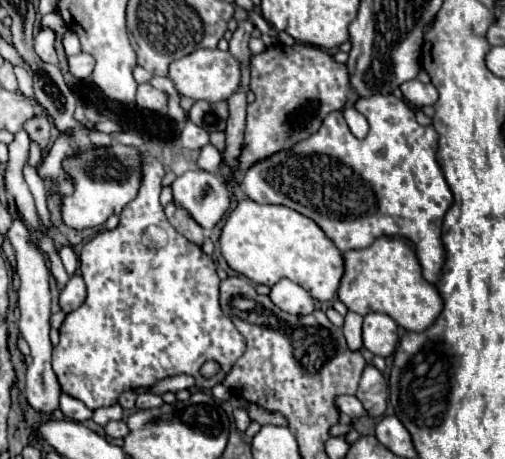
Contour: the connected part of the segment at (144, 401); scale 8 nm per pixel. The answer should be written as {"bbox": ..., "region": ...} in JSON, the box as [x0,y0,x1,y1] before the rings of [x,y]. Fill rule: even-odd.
{"bbox":[136,393,164,409],"region":[[[142,393],[142,395],[138,395],[138,401],[136,401],[136,409],[152,409],[152,407],[160,407],[160,405],[164,405],[162,397],[152,395],[152,393]]]}

